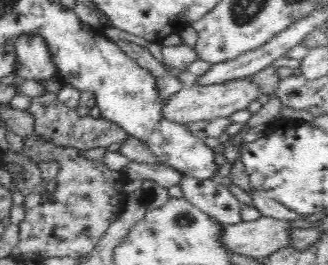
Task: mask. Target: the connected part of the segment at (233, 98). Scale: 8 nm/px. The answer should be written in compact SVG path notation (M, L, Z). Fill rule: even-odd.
M249 77L229 80L222 84L208 84L208 86L194 84L190 88L182 88L176 94L170 95L170 98L163 102L162 115L175 124L183 125L189 122L227 118L238 110L247 109L258 96L263 98L260 88Z

